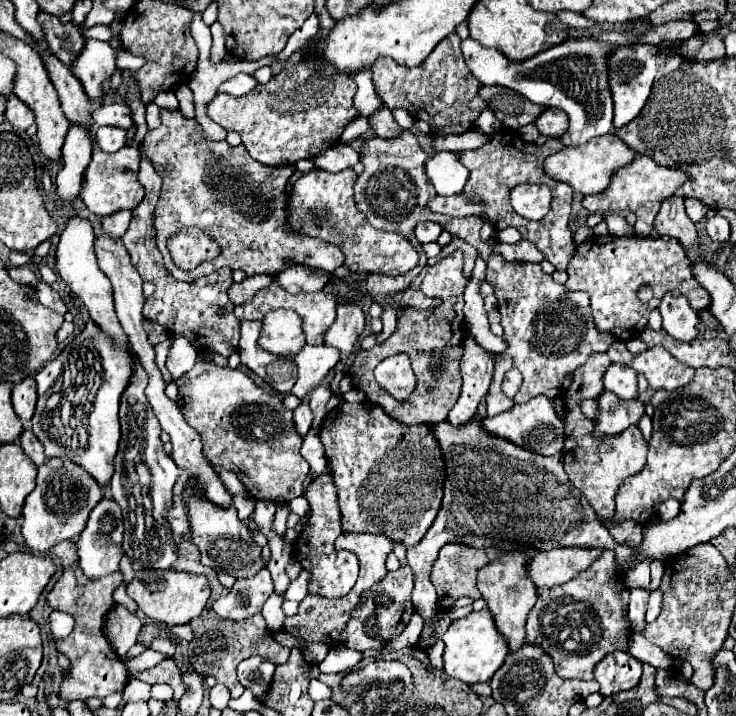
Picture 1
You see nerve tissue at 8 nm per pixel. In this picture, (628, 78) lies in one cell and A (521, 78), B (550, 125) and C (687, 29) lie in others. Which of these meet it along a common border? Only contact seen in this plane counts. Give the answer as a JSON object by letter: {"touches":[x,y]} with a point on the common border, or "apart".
{"A":{"touches":[608,79]},"B":"apart","C":{"touches":[649,43]}}

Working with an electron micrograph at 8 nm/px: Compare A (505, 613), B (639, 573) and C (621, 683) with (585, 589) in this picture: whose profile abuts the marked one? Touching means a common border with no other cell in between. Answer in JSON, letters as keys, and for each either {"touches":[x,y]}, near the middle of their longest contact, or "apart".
{"A":{"touches":[534,604]},"B":{"touches":[623,581]},"C":{"touches":[605,657]}}

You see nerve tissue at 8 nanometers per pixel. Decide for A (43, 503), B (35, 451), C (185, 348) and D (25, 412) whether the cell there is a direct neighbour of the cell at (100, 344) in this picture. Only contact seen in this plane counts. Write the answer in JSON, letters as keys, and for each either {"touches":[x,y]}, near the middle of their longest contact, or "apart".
{"A":{"touches":[82,467]},"B":{"touches":[39,440]},"C":"apart","D":{"touches":[36,400]}}

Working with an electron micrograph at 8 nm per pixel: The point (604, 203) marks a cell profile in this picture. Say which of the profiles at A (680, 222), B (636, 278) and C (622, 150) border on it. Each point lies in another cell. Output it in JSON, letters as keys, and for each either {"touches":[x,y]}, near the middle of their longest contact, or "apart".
{"A":{"touches":[659,209]},"B":{"touches":[642,235]},"C":{"touches":[611,178]}}

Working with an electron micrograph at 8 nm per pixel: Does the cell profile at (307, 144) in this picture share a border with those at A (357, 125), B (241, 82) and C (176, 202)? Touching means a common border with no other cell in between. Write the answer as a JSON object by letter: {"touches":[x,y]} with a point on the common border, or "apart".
{"A":{"touches":[346,126]},"B":{"touches":[239,95]},"C":{"touches":[259,161]}}

